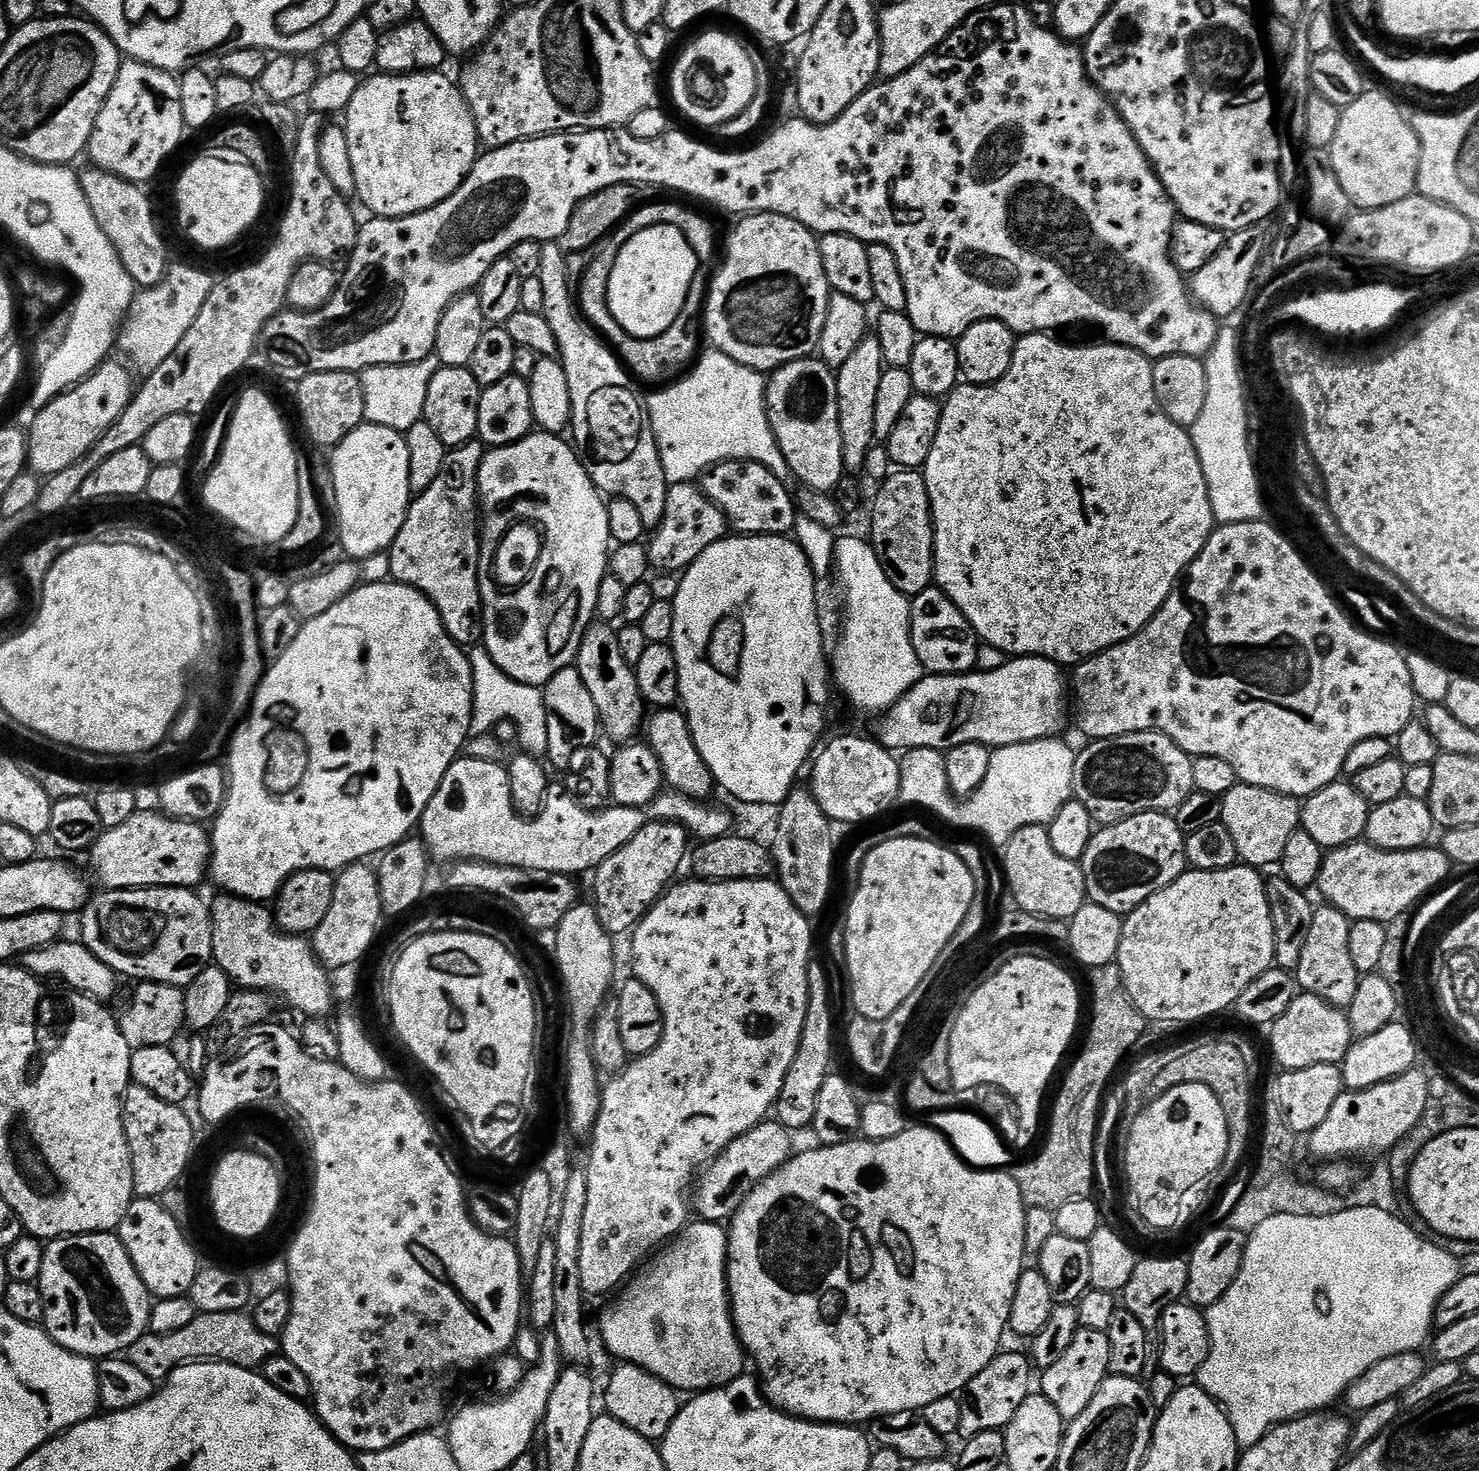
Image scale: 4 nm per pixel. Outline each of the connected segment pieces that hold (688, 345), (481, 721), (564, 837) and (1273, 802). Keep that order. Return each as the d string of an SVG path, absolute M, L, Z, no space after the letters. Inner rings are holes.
M695 295L688 296L683 310L680 311L674 323L654 338L640 340L626 330L620 331L620 336L616 336L616 341L611 344L611 347L618 353L633 377L641 376L642 379L656 384L652 386L660 386L679 377L697 359L696 347L700 344L700 336L702 340L702 316L698 311L698 304L696 308L696 299Z
M482 644L475 645L469 651L469 660L474 678L469 737L489 735L499 721L512 721L518 726L519 749L527 756L545 759L549 748L549 726L546 721L543 689L537 685L520 683L510 678L490 658L489 652Z
M465 755L463 758L457 758L450 770L446 770L442 786L438 786L434 798L430 798L422 814L418 832L435 859L437 856L440 860L448 860L447 862L481 860L487 864L575 877L576 872L591 873L606 858L610 858L614 850L626 846L626 842L630 842L630 838L634 838L634 834L638 834L638 830L642 830L646 822L646 812L643 808L609 806L599 812L590 812L572 797L571 792L560 788L549 787L544 809L539 816L522 816L516 811L512 801L507 767L494 760L476 760L473 756Z
M1238 782L1222 797L1220 805L1220 823L1226 826L1226 830L1230 830L1240 860L1247 867L1257 870L1265 870L1271 864L1272 867L1279 865L1290 834L1300 828L1301 801L1295 796L1278 794L1274 790L1262 790L1262 786Z

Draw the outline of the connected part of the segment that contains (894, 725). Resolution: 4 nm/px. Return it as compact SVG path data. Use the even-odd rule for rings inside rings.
M1018 656L1005 661L1005 664L989 672L973 670L949 676L921 676L920 681L896 705L879 717L880 743L893 750L932 748L936 752L946 753L963 743L980 743L995 750L1022 742L1059 737L1064 728L1064 692L1066 696L1066 676L1060 673L1063 672L1061 665L1047 660L1045 656Z

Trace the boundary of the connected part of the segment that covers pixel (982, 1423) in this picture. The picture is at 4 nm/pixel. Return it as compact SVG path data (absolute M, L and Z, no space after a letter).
M1001 1351L986 1366L986 1370L979 1372L972 1381L964 1387L959 1397L962 1406L962 1422L959 1435L967 1438L983 1432L998 1432L1007 1429L1008 1424L1018 1414L1018 1406L1026 1402L1034 1388L1034 1365L1027 1355L1020 1352Z

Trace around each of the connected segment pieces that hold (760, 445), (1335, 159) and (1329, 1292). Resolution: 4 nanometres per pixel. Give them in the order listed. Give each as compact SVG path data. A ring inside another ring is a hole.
M708 350L703 356L704 353L695 361L694 367L687 375L653 391L656 393L646 400L662 470L669 485L695 481L705 470L723 460L758 462L769 468L779 480L787 481L790 476L788 463L768 421L768 386L765 373L755 372L753 368L742 366L734 362L734 358L715 350Z
M1366 90L1352 105L1341 111L1338 122L1338 134L1334 134L1334 142L1330 149L1334 174L1338 174L1338 182L1342 182L1342 190L1346 190L1349 205L1356 210L1381 208L1394 202L1402 202L1402 198L1413 195L1417 191L1416 179L1420 170L1420 139L1412 126L1412 121L1388 96L1380 92Z
M1374 1208L1350 1209L1344 1213L1330 1214L1328 1217L1296 1217L1294 1214L1279 1213L1277 1216L1266 1218L1250 1233L1244 1251L1244 1261L1238 1270L1238 1278L1234 1278L1230 1290L1226 1290L1226 1294L1206 1310L1210 1354L1206 1362L1202 1362L1198 1373L1199 1388L1206 1390L1206 1394L1214 1397L1224 1409L1241 1450L1257 1444L1278 1424L1294 1420L1297 1416L1306 1416L1310 1412L1327 1409L1335 1400L1337 1403L1346 1389L1358 1378L1362 1378L1362 1374L1366 1374L1370 1366L1382 1362L1382 1358L1423 1349L1424 1339L1426 1344L1434 1328L1438 1302L1444 1297L1446 1290L1453 1288L1460 1279L1462 1264L1431 1239L1421 1237L1413 1225L1411 1228L1406 1221L1400 1219L1397 1214Z

